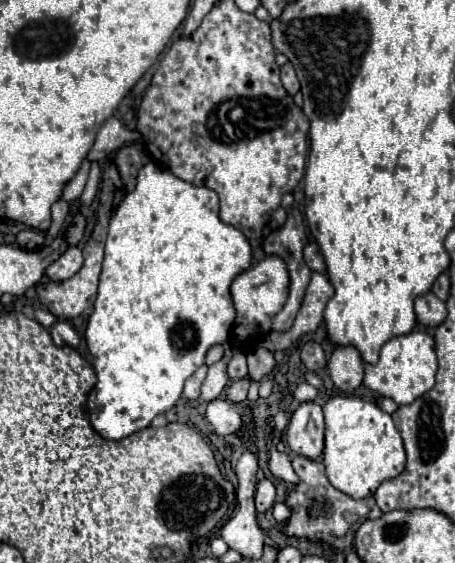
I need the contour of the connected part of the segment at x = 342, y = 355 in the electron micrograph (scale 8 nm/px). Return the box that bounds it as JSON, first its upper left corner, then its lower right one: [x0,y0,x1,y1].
[328,348,362,392]

